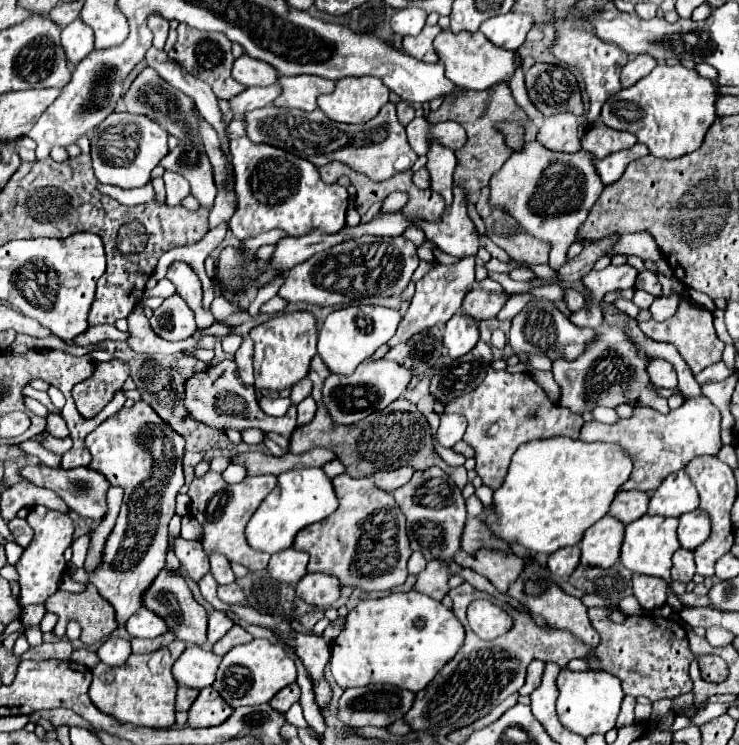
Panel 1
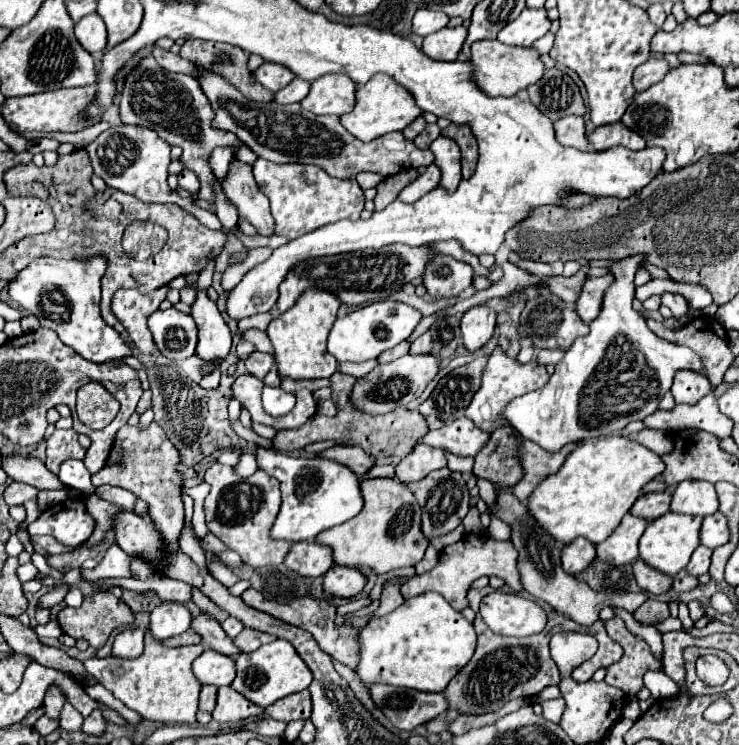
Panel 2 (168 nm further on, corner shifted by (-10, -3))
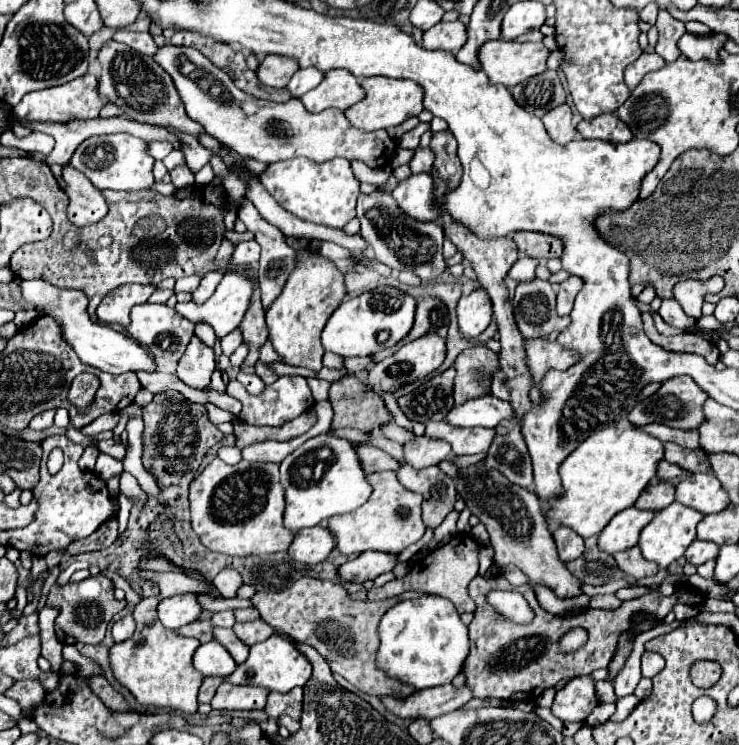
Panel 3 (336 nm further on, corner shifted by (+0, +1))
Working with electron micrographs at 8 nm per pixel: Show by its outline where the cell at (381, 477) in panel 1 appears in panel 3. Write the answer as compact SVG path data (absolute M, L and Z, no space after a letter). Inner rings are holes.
M426 435L414 437L412 441L408 441L404 445L406 463L412 465L414 469L438 465L440 461L444 461L450 455L450 451L452 451L452 447L446 441L426 439Z

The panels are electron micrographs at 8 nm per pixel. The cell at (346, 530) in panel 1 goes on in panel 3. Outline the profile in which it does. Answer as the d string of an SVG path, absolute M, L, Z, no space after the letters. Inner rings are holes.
M394 471L372 473L372 475L368 475L368 479L370 479L370 485L374 487L370 499L352 513L330 517L328 529L334 533L336 547L340 549L342 555L352 555L352 553L358 555L368 549L398 555L408 545L416 543L424 535L426 525L422 523L422 517L420 517L422 515L422 495L404 489L398 483L398 477Z

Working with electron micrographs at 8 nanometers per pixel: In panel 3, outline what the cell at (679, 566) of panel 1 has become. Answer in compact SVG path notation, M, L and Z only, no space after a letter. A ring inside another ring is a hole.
M696 539L696 541L686 549L684 557L686 557L688 563L692 563L692 565L698 567L698 565L706 563L708 559L716 559L718 553L720 553L720 547L718 547L718 545L710 543L710 541L698 541L698 539Z

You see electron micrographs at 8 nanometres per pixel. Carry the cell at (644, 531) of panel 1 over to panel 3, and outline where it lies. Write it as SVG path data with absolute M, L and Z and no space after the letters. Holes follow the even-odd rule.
M672 503L668 505L666 509L658 511L656 517L642 529L640 533L640 541L638 541L638 547L642 549L642 555L648 559L648 561L654 561L658 563L662 569L666 569L670 563L678 561L684 551L688 549L688 545L696 539L696 525L702 521L702 513L698 513L696 509L690 509L682 503Z

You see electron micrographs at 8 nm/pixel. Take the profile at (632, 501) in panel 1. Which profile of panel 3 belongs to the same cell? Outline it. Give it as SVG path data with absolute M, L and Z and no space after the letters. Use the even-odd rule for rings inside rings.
M656 481L650 483L640 499L636 501L638 509L650 509L650 511L660 511L662 507L668 507L670 503L676 501L676 487L668 481Z

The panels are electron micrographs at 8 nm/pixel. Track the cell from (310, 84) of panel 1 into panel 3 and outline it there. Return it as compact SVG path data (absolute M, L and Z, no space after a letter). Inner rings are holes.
M334 69L326 73L324 81L316 89L308 91L300 99L310 113L318 113L330 107L346 111L354 103L362 101L364 95L366 95L364 89L360 87L358 79L350 71Z

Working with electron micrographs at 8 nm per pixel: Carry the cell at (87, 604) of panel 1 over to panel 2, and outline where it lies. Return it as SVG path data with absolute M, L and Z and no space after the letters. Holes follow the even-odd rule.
M98 591L98 593L90 595L90 597L86 597L84 603L82 603L78 609L74 609L74 607L64 607L64 609L58 613L58 621L60 621L60 627L62 627L62 631L64 631L66 635L70 635L70 637L74 637L74 639L84 637L84 639L88 639L88 643L90 643L94 649L100 649L100 647L108 641L108 637L110 637L110 633L112 633L114 629L132 625L132 623L134 623L134 615L132 615L130 607L128 607L122 599L114 597L112 593Z

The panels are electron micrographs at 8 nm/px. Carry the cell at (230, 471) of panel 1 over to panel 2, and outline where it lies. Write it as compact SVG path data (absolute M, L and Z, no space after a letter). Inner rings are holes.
M264 447L258 449L256 457L258 469L276 477L282 489L282 505L270 531L272 539L282 539L290 543L306 539L314 541L314 537L320 531L340 525L360 513L362 509L360 479L348 467L328 459L318 459L316 455L286 455L268 451Z

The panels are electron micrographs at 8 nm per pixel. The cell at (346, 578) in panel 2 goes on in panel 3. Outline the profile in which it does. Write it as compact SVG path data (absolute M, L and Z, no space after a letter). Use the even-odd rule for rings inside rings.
M364 551L354 561L348 561L340 567L340 577L354 583L364 583L368 579L376 579L382 573L388 573L396 567L398 555L386 555L382 551Z

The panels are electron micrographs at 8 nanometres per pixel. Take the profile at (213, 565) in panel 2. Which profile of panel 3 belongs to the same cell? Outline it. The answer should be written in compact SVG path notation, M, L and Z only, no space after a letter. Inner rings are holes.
M224 569L224 571L220 571L216 575L216 579L212 583L214 583L214 587L218 589L218 593L222 597L232 599L232 597L236 597L238 589L242 587L242 577L240 577L240 573L236 569Z

